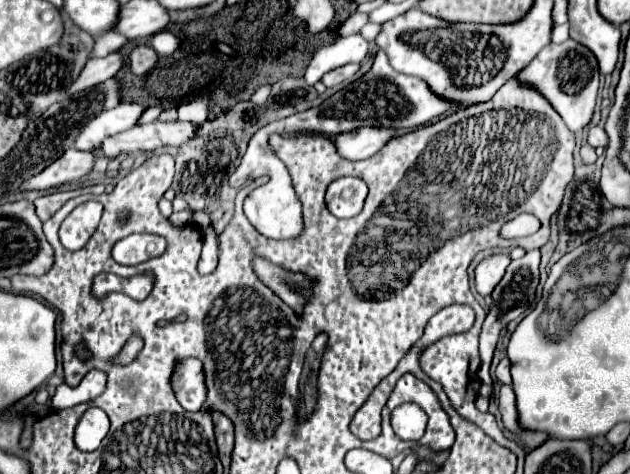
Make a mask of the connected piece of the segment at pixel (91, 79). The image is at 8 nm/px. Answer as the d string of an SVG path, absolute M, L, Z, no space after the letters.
M114 51L102 59L90 59L80 75L80 81L72 83L70 91L76 93L76 91L82 91L82 89L90 89L98 83L104 83L106 79L114 77L120 69L122 69L122 63L124 63L124 55Z

